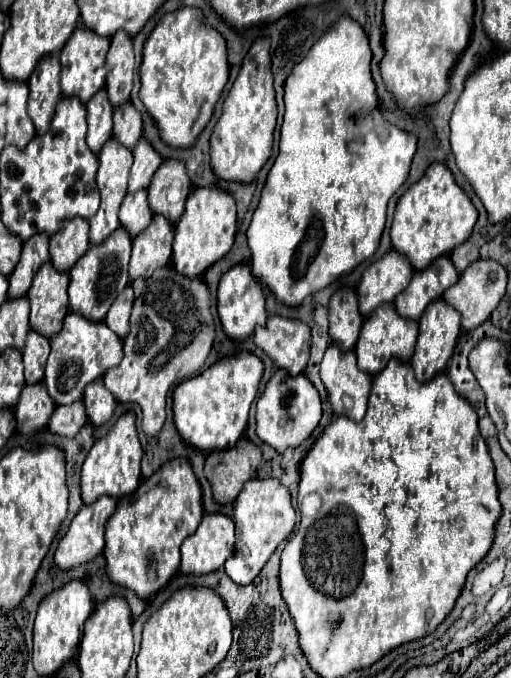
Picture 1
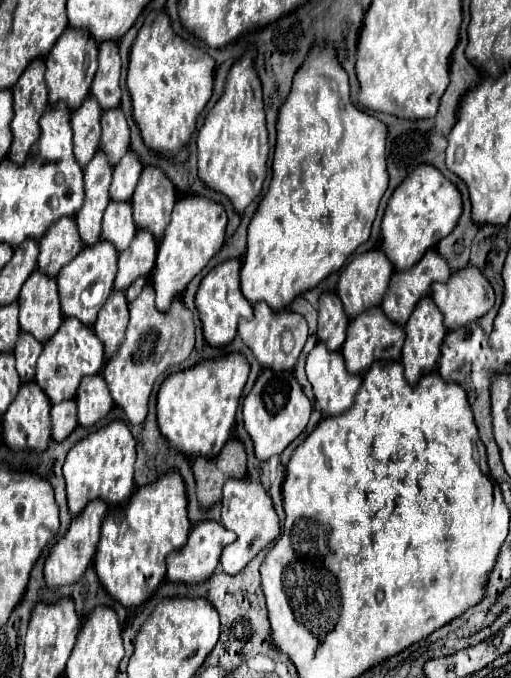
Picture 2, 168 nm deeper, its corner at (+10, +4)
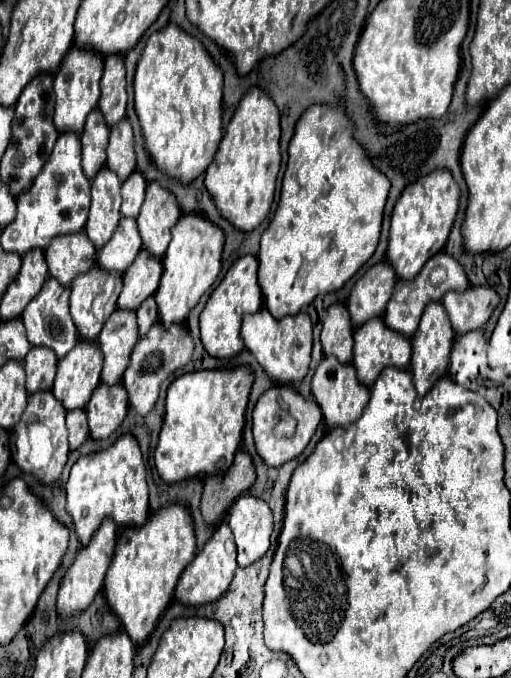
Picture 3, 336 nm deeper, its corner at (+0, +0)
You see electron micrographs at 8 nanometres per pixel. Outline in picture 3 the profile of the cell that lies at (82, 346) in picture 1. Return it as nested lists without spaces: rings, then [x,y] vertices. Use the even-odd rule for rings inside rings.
[[[81,340],[65,358],[59,360],[53,384],[55,398],[67,408],[85,408],[93,390],[101,382],[103,354],[95,342]]]

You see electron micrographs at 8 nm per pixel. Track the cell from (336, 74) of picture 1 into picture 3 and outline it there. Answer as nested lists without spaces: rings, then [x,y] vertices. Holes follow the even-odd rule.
[[[311,106],[295,126],[289,142],[289,160],[283,176],[279,208],[261,236],[259,250],[259,286],[267,310],[279,320],[309,306],[321,292],[335,292],[371,258],[377,248],[383,206],[389,192],[389,178],[379,172],[365,154],[365,148],[353,140],[351,124],[341,108]]]

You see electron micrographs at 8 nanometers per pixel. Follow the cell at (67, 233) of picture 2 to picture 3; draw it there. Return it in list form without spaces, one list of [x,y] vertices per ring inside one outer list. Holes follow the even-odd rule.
[[[79,230],[75,234],[55,238],[55,242],[45,250],[45,260],[51,278],[69,286],[75,274],[83,274],[83,270],[89,270],[91,262],[95,262],[95,246],[87,238],[85,230]]]

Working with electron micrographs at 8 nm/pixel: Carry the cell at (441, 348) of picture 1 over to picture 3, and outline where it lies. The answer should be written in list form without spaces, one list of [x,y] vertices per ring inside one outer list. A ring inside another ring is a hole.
[[[431,302],[427,304],[427,310],[423,312],[423,318],[419,322],[417,332],[411,338],[413,344],[413,358],[411,358],[411,374],[413,374],[413,384],[419,392],[419,398],[439,380],[447,374],[447,366],[449,366],[449,356],[451,356],[451,346],[453,346],[453,338],[455,332],[451,328],[451,322],[447,320],[445,308],[441,302]]]

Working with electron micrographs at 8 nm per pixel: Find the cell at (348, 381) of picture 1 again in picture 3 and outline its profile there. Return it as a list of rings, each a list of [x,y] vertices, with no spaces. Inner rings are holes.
[[[325,356],[313,374],[311,396],[319,404],[325,424],[335,428],[335,426],[349,426],[363,414],[369,402],[369,388],[365,388],[357,380],[355,368],[351,364],[341,364],[335,356]]]

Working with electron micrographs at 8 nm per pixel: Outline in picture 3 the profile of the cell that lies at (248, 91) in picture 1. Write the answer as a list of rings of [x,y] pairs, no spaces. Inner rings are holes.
[[[251,88],[239,102],[227,132],[205,170],[205,186],[219,214],[241,232],[257,228],[271,210],[275,180],[281,166],[279,134],[279,110],[275,102],[261,88]]]

